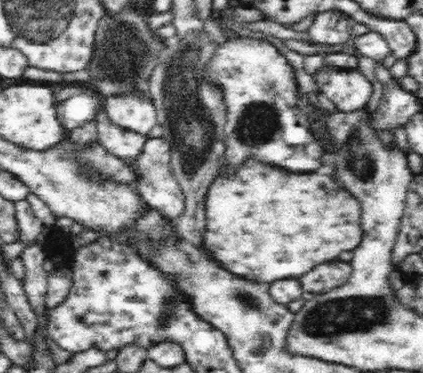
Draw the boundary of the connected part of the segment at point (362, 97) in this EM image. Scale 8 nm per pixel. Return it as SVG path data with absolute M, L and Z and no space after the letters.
M324 65L315 73L314 81L321 93L333 101L337 112L367 112L373 85L358 69Z

